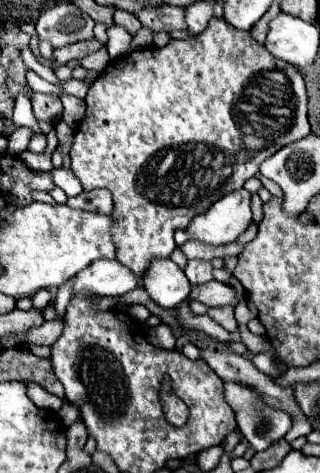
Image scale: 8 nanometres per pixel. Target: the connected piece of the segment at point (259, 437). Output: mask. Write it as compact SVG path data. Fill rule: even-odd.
M227 382L225 398L237 416L237 426L241 434L257 452L269 448L275 440L283 438L291 428L291 420L289 416L285 416L285 412L269 408L247 386Z

